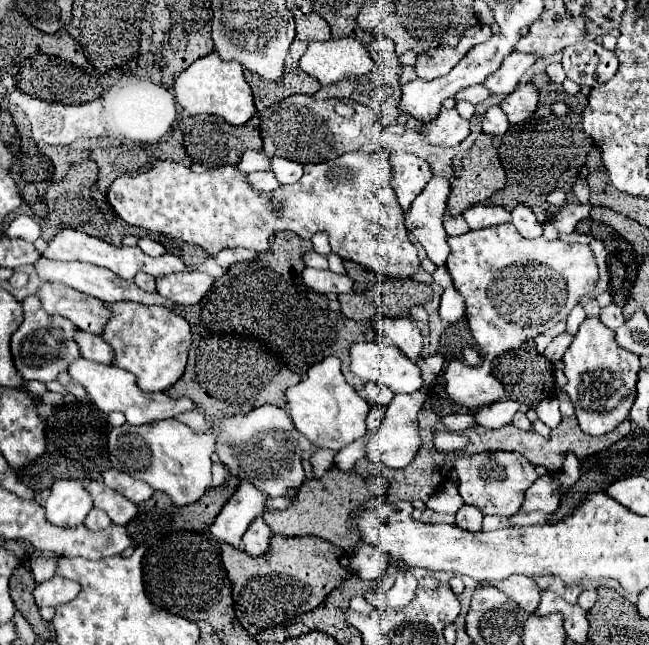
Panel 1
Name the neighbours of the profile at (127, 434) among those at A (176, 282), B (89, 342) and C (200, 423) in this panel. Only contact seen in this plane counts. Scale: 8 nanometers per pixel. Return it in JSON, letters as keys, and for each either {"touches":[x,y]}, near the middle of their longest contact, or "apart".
{"A":"apart","B":"apart","C":{"touches":[192,427]}}

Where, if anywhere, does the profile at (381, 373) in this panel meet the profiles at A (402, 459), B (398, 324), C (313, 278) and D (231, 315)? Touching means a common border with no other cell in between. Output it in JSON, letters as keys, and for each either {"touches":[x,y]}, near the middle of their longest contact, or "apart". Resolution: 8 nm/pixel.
{"A":{"touches":[406,393]},"B":{"touches":[399,349]},"C":"apart","D":{"touches":[357,343]}}

